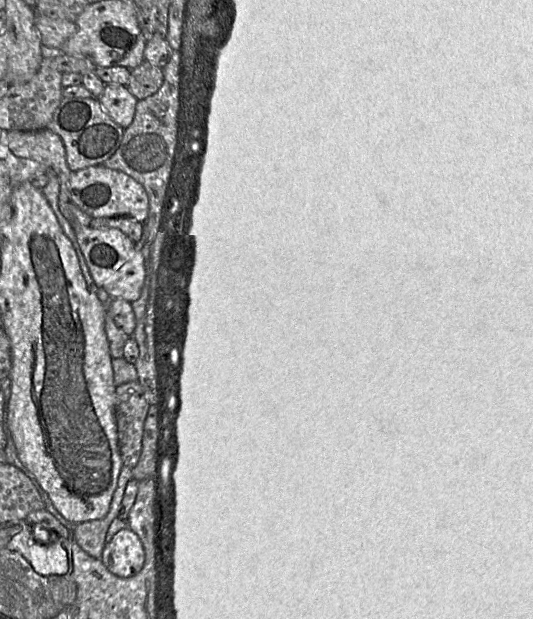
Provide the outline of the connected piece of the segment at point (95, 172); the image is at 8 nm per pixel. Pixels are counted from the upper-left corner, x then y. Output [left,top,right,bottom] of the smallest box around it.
[68,165,148,223]

